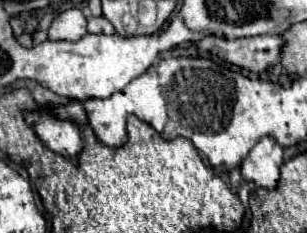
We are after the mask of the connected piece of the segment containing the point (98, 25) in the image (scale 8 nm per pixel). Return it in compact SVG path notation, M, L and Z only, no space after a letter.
M89 16L87 18L87 32L89 34L113 34L115 30L113 30L113 26L111 26L111 22L107 18Z

